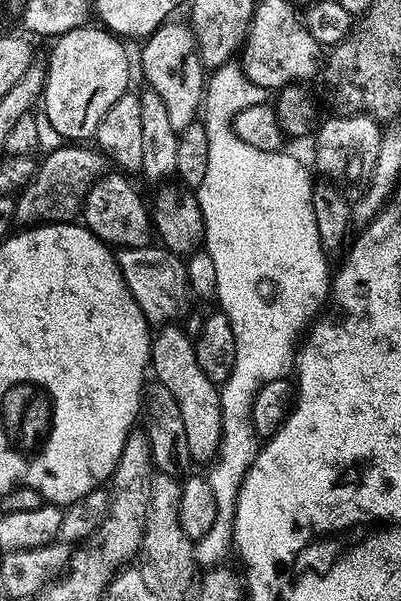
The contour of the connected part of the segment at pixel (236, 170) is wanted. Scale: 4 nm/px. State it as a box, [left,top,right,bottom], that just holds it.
[194,62,332,570]

